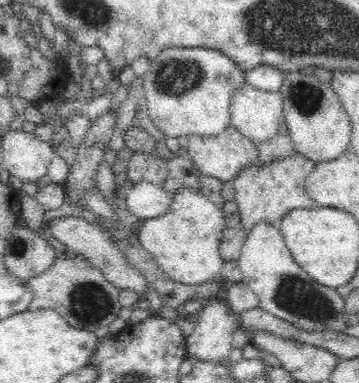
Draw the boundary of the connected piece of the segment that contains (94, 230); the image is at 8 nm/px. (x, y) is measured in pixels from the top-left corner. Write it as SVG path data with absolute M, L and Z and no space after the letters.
M59 217L47 223L49 223L50 235L65 244L68 253L81 254L93 267L99 269L114 287L135 290L141 297L145 295L148 285L146 278L130 267L132 261L126 258L116 243L111 241L108 234L104 233L98 225L89 223L84 217Z

